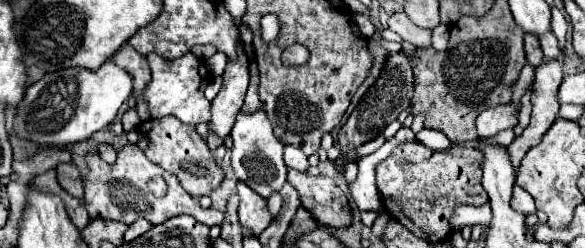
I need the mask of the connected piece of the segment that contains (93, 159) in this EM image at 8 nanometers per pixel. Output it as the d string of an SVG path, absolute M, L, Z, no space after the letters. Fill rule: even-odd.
M127 144L119 152L115 164L107 164L99 156L89 156L87 164L89 164L89 174L83 180L83 184L85 184L85 208L91 218L101 216L101 218L119 220L125 224L131 224L139 218L145 218L151 224L163 224L169 218L189 214L189 216L197 218L199 222L205 222L207 226L221 226L223 224L223 218L225 218L223 212L213 210L213 208L207 208L207 210L201 208L199 202L179 186L179 182L173 174L169 174L161 166L153 164L135 144ZM155 176L163 176L165 182L169 184L169 190L163 198L157 198L147 190L147 182Z

